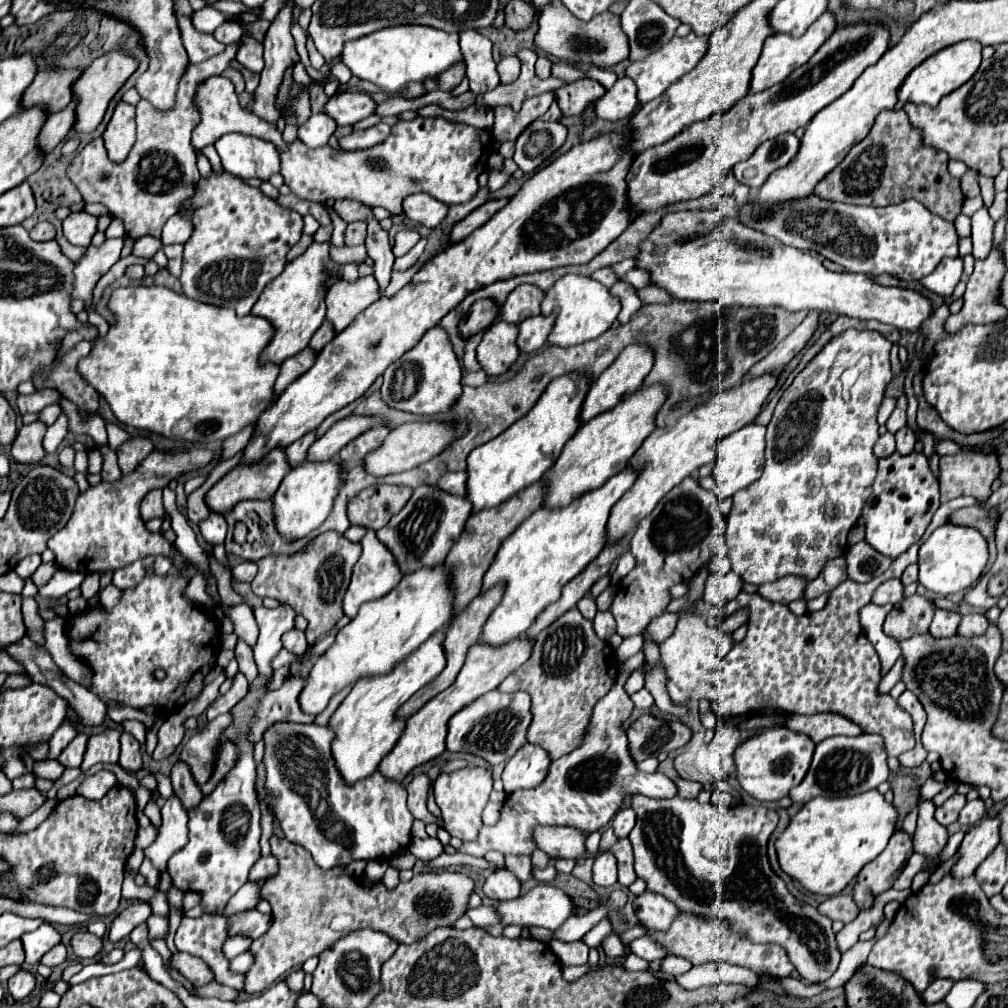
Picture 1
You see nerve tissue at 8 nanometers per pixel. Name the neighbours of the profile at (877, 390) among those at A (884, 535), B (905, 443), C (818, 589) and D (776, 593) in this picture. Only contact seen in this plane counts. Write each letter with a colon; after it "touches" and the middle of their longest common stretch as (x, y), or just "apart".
A: touches (871, 489)
B: apart
C: touches (825, 566)
D: touches (784, 577)

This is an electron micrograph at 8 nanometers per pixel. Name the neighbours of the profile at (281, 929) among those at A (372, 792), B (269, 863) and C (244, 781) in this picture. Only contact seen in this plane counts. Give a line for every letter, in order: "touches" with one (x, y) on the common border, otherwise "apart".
A: touches (312, 856)
B: touches (277, 868)
C: touches (268, 928)

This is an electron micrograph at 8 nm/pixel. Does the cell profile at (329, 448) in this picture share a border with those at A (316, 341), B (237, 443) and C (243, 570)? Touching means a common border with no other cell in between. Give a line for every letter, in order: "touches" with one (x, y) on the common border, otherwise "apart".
A: apart
B: apart
C: apart

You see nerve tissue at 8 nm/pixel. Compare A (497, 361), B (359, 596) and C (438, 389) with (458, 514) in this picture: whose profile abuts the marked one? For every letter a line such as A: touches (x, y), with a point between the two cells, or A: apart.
A: apart
B: touches (390, 552)
C: apart

